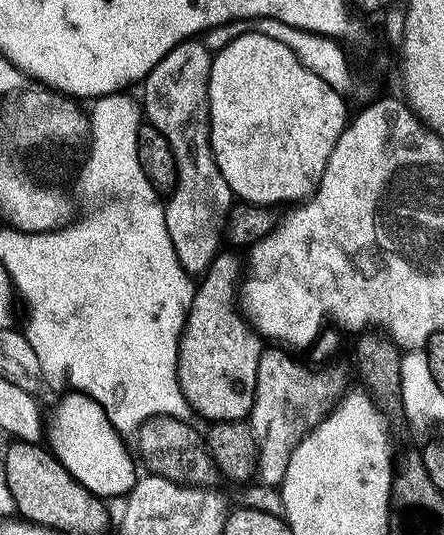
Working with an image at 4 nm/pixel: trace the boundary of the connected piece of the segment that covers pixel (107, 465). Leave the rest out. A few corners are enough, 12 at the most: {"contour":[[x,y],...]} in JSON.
{"contour":[[66,394],[51,454],[99,498],[125,497],[138,471],[98,402]]}

